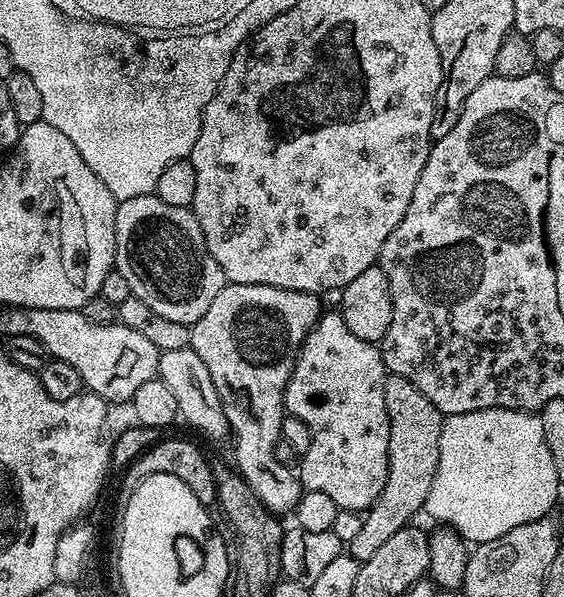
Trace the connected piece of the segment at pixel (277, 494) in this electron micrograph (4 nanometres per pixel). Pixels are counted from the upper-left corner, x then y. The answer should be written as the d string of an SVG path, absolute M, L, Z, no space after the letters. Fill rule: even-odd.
M231 282L223 286L222 291L216 296L216 300L212 300L208 312L204 312L204 316L200 316L200 320L196 320L190 327L190 349L196 352L196 356L200 356L200 360L204 360L204 365L208 368L208 376L212 376L212 384L216 384L216 392L222 401L224 408L224 416L226 423L230 425L230 434L234 438L234 462L239 474L248 484L248 488L252 488L252 492L256 492L256 496L260 500L260 504L264 504L273 514L279 516L289 515L297 506L298 501L302 499L304 487L296 477L295 471L288 466L282 466L280 460L276 460L274 449L279 438L282 437L282 419L284 417L284 403L286 401L286 384L290 379L290 373L294 370L294 359L298 357L298 349L304 344L304 340L308 336L308 332L314 329L318 319L324 313L324 307L321 306L319 295L309 294L303 290L289 290L288 288L272 288L264 284L236 284Z

